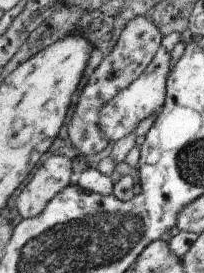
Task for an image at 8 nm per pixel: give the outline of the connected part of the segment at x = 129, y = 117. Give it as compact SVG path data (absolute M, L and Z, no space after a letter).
M179 32L165 36L160 50L156 53L156 57L153 58L153 63L149 65L145 73L135 83L131 83L127 89L121 91L117 97L113 97L101 109L101 129L105 131L105 135L109 137L110 141L118 142L120 139L127 137L129 133L133 133L139 127L139 123L143 119L153 117L165 105L167 99L166 85L170 74L169 71L171 71L171 63L173 63L171 61L171 51L176 43L187 41L187 38L188 34Z

